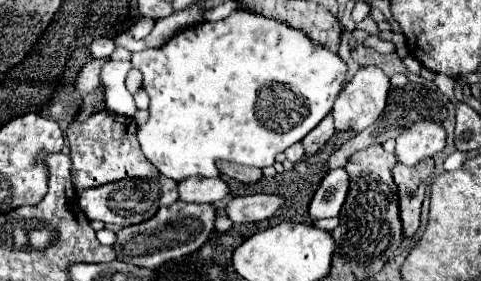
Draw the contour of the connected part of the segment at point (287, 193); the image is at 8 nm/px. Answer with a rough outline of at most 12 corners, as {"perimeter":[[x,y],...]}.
{"perimeter":[[335,133],[319,153],[255,185],[227,179],[233,195],[281,193],[277,221],[311,225],[307,207],[329,157],[351,139]]}

